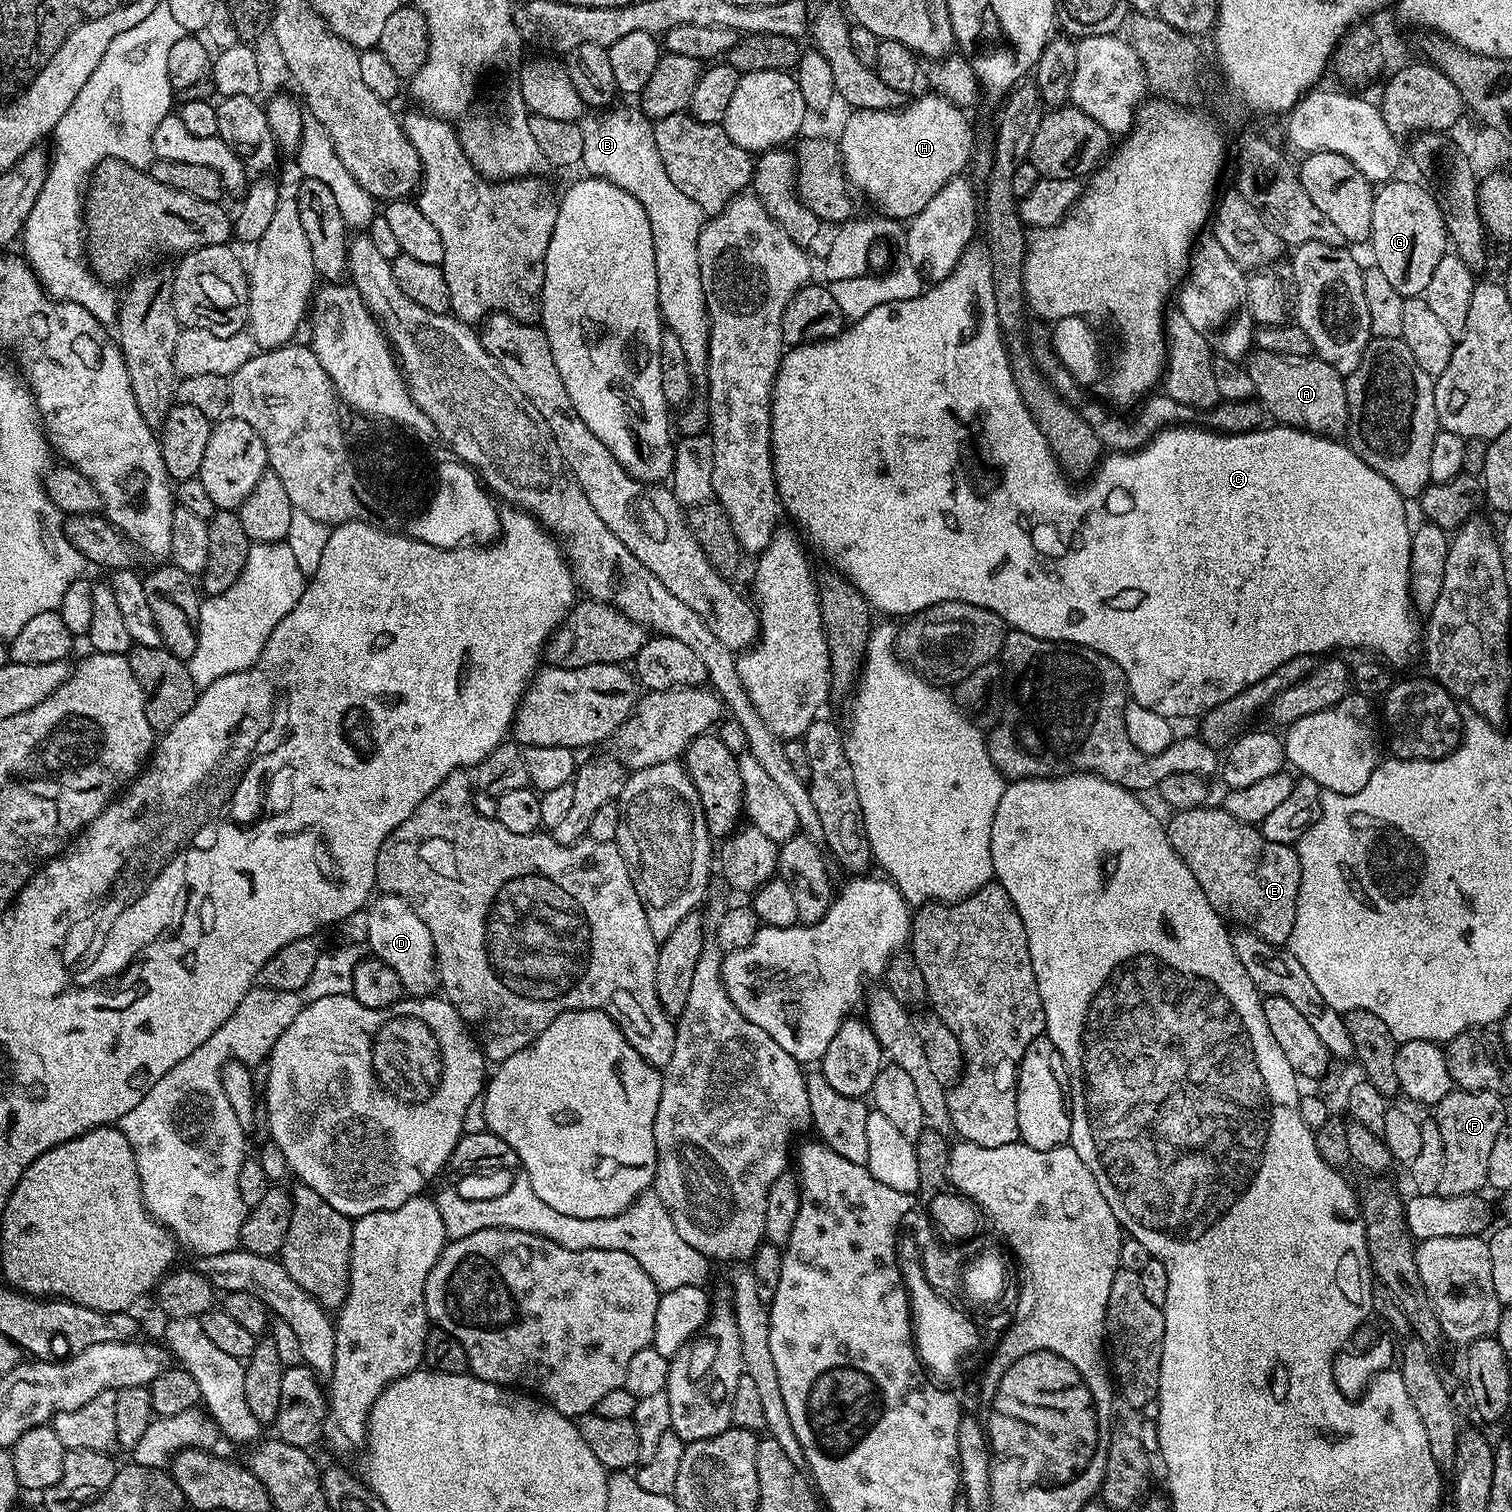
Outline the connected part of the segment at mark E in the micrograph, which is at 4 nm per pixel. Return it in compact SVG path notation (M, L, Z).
M1201 806L1185 812L1176 812L1166 827L1170 846L1186 862L1190 874L1194 874L1198 886L1202 886L1202 894L1210 898L1210 906L1225 921L1253 932L1258 938L1277 946L1287 945L1290 934L1294 930L1294 918L1298 906L1298 890L1300 889L1300 859L1295 847L1290 844L1270 842L1261 833L1259 827L1238 822L1223 806L1208 808Z

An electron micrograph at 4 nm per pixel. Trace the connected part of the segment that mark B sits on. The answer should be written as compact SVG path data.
M638 108L608 111L612 110L588 114L579 121L582 130L580 164L589 177L610 182L642 202L654 238L660 319L667 331L678 334L693 377L703 377L708 366L708 311L698 266L698 238L706 223L705 214L698 202L686 198L686 194L670 182L670 174L666 174L666 166L662 166L662 154L658 154L654 142L653 121Z

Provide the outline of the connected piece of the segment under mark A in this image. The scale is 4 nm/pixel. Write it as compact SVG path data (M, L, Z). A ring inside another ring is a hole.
M1256 350L1247 357L1246 367L1250 382L1254 382L1255 399L1271 419L1276 419L1273 421L1277 425L1302 428L1329 438L1339 437L1347 429L1345 377L1319 356L1287 356Z

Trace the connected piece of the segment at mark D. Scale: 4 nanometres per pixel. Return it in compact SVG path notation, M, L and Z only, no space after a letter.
M377 895L367 905L366 911L368 913L366 944L371 955L377 960L386 962L386 966L390 966L394 974L398 974L409 997L433 995L440 982L440 973L436 971L436 950L430 930L426 930L426 922L418 918L416 911L401 896Z

